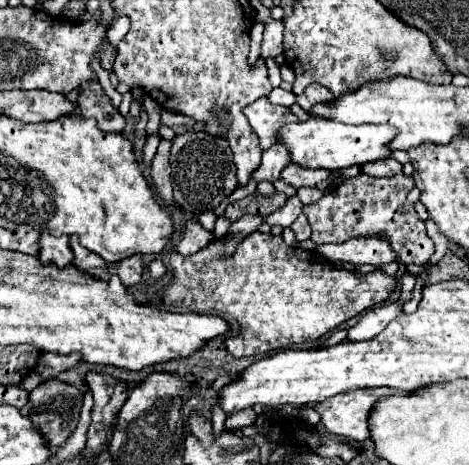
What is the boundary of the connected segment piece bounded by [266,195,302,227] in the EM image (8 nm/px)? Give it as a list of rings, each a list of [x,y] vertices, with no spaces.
[[[294,195],[294,197],[288,199],[288,203],[286,203],[280,211],[268,215],[268,217],[266,217],[266,223],[268,223],[268,225],[290,227],[290,225],[298,219],[300,213],[302,213],[302,201],[298,199],[298,195]]]

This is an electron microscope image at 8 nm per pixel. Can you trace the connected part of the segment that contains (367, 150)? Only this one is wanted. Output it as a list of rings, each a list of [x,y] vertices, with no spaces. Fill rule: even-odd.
[[[314,119],[288,123],[284,131],[280,133],[280,143],[284,143],[292,155],[294,163],[300,163],[308,169],[330,169],[338,171],[350,165],[364,165],[374,163],[380,159],[388,159],[392,155],[392,149],[388,147],[390,141],[398,135],[396,127],[388,125],[344,125],[340,121],[330,119]]]

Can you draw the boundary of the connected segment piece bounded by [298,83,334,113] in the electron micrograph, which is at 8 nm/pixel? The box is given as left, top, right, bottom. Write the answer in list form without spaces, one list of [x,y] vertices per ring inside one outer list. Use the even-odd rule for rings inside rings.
[[[312,83],[302,95],[298,95],[298,105],[306,113],[312,113],[312,107],[318,103],[332,103],[332,101],[334,101],[334,95],[326,87],[320,87],[318,83]]]

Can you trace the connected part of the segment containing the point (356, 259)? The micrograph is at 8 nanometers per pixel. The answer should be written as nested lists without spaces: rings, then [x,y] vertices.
[[[380,235],[354,237],[342,245],[320,245],[316,247],[316,251],[330,261],[342,261],[352,265],[368,263],[374,267],[384,267],[386,263],[392,263],[398,259],[390,243]]]

